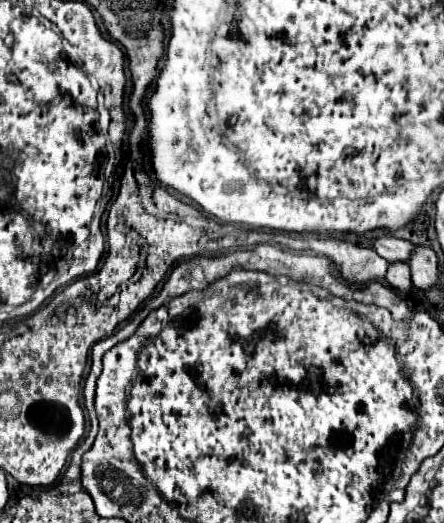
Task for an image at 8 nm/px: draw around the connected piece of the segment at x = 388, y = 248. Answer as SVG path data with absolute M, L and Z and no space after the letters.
M384 234L384 236L374 238L372 246L388 262L408 262L408 258L410 258L410 254L414 250L412 242L400 240L400 238L392 236L392 234Z

